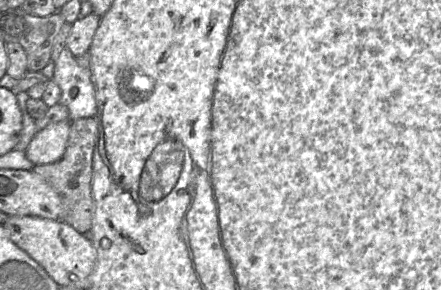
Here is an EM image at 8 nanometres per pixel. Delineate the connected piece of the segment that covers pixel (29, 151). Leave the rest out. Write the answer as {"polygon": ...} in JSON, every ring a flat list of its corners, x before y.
{"polygon":[[70,121,48,125,39,130,28,145,25,154,34,165,46,165,59,161,66,150]]}

